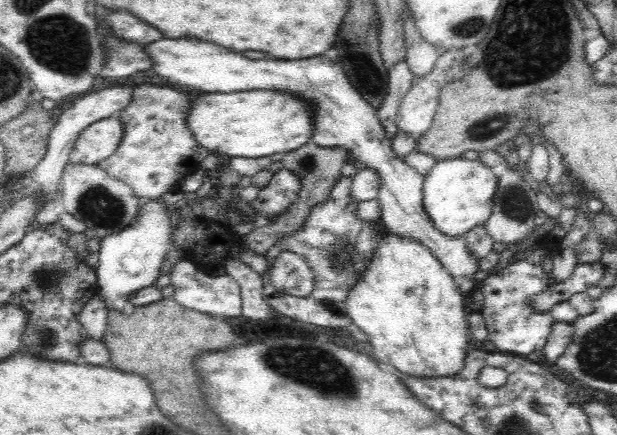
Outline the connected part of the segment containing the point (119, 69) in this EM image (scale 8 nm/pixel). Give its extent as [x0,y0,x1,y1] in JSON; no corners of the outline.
[97,38,153,81]

